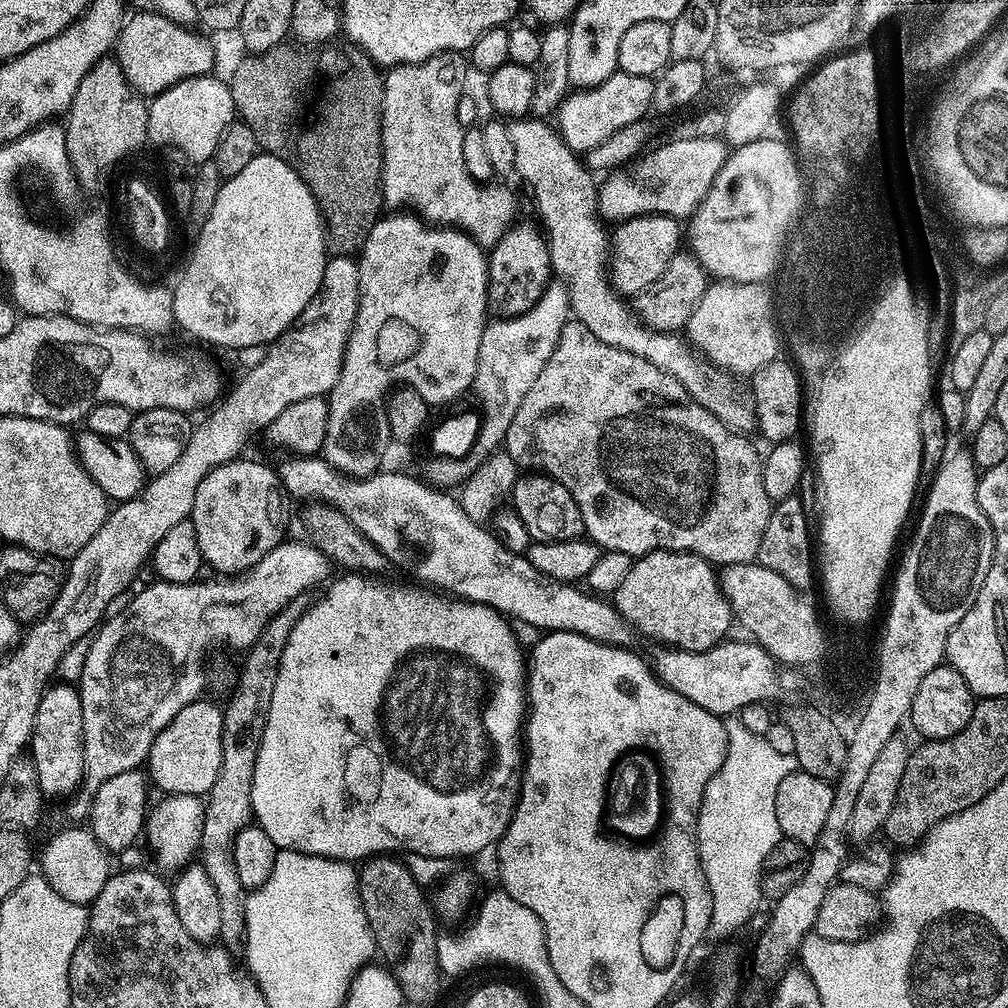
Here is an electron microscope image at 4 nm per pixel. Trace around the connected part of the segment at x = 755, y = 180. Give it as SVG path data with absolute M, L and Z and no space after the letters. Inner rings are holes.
M772 139L755 140L746 146L732 148L729 151L727 162L722 166L722 170L718 170L704 200L692 213L690 217L692 225L689 228L687 225L686 244L692 255L704 270L718 272L721 279L731 276L733 281L739 284L754 284L759 282L760 276L767 281L773 275L772 271L781 267L776 254L781 250L781 240L788 237L788 220L796 211L798 203L798 185L792 160L789 160L793 149L780 140Z

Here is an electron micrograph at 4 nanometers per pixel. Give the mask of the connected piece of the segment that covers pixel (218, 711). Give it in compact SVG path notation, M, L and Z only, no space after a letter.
M201 698L190 702L190 706L182 706L178 714L154 738L154 746L150 746L150 754L146 761L146 772L151 783L161 788L161 793L169 796L203 797L214 786L214 778L218 778L218 770L222 766L222 728L224 726L223 707L209 698Z

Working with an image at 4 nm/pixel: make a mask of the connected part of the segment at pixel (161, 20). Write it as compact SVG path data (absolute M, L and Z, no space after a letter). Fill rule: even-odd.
M154 12L129 15L116 39L114 58L122 66L130 86L145 98L161 96L170 86L213 71L215 50L213 41L191 27ZM204 35L204 36L199 36ZM207 38L209 40L207 40Z

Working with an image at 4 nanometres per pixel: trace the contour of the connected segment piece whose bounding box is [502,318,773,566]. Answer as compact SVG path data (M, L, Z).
M569 318L566 326L562 326L558 346L554 346L554 354L550 354L550 358L546 358L546 366L542 366L542 374L538 374L531 384L526 398L522 398L522 406L518 406L514 422L510 422L510 430L506 430L502 448L517 469L549 476L570 490L580 511L583 535L605 552L621 552L633 558L642 557L648 552L693 552L713 566L750 564L759 557L762 534L772 513L773 501L768 499L766 486L762 486L761 457L758 452L756 456L748 438L729 431L718 418L714 418L714 414L690 399L680 383L662 374L650 362L626 350L606 346L606 342L594 338L581 320Z

